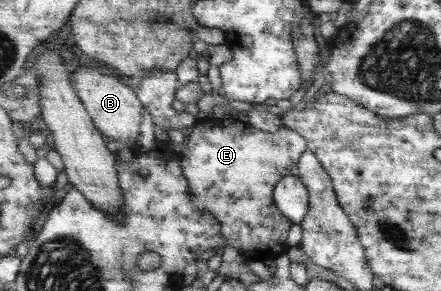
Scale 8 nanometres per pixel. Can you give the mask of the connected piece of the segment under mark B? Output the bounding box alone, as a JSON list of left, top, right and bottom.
[72,66,145,145]

